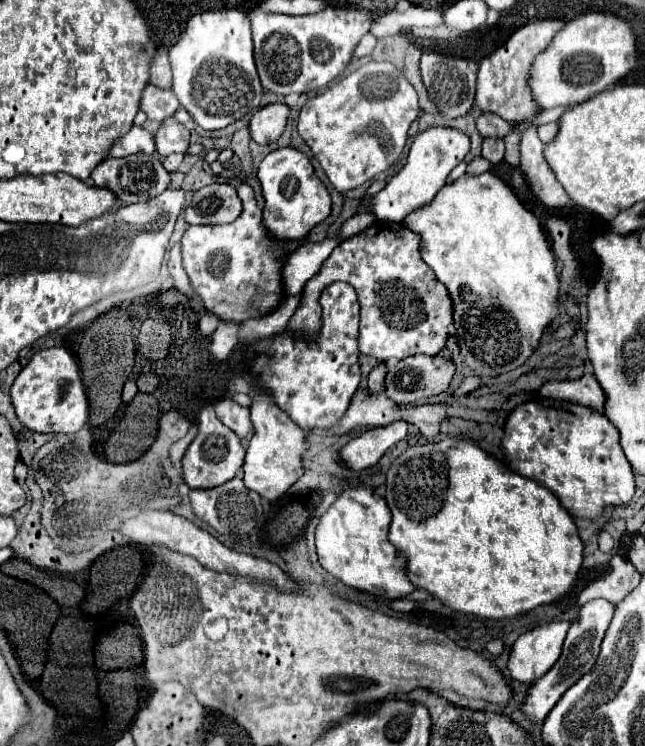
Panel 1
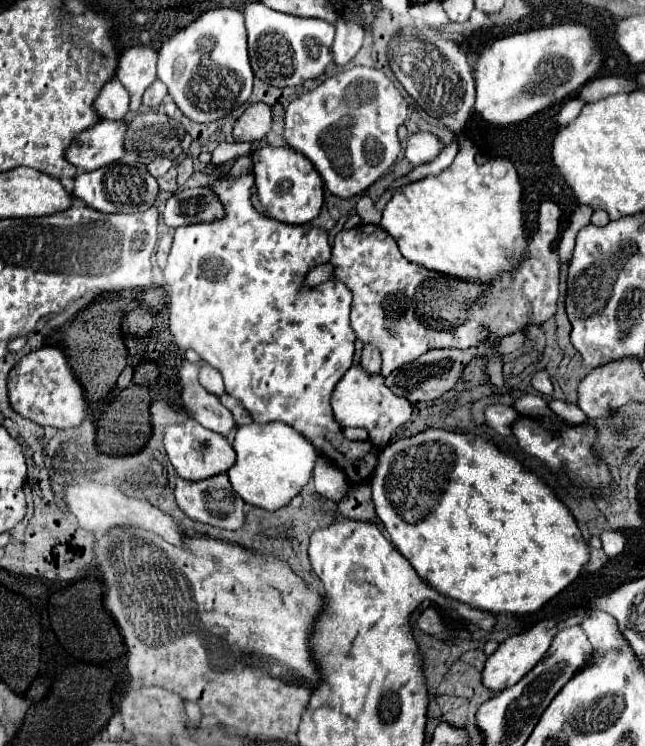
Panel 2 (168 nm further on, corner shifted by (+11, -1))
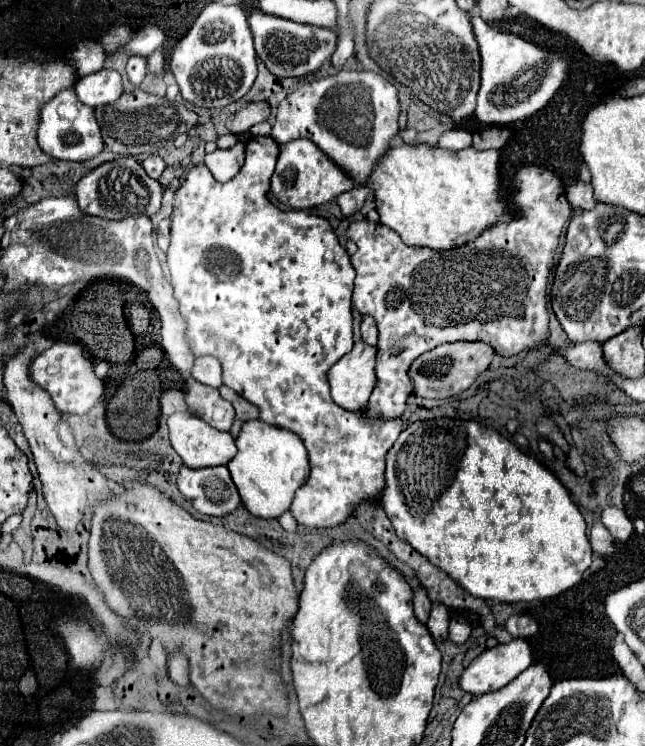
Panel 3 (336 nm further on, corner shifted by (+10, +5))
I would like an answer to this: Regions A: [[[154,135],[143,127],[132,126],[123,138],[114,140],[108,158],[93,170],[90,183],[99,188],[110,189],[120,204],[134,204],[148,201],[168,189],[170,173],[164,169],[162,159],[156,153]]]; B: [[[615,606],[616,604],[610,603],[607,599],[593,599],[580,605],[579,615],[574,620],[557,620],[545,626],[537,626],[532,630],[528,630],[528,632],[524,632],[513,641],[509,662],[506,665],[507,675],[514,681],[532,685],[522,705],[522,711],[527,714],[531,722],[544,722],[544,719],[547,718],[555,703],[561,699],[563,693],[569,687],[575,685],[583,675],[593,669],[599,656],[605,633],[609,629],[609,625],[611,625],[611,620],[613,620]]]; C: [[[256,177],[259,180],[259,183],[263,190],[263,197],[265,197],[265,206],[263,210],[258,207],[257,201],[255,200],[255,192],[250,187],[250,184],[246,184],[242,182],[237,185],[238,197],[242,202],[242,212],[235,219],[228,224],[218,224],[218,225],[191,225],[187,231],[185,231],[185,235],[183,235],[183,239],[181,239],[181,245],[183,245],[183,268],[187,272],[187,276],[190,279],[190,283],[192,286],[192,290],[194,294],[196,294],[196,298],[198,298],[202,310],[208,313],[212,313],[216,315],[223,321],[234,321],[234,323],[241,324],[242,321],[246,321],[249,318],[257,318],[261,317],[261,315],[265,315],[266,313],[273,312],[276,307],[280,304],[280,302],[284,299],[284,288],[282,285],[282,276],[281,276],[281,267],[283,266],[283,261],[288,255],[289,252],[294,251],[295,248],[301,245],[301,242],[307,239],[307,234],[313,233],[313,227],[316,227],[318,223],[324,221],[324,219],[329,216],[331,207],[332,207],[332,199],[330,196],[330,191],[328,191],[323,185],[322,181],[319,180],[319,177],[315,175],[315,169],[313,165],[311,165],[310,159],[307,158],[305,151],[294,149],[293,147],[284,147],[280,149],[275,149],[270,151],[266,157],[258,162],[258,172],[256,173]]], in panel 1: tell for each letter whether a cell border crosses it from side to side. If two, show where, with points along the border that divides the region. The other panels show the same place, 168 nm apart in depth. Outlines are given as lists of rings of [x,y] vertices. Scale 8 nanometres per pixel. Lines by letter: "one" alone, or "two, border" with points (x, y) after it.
A: two, border (155, 153), (134, 153), (120, 157), (112, 156), (109, 159)
B: two, border (571, 621), (558, 658), (547, 672), (531, 684)
C: two, border (262, 210), (261, 222), (265, 231), (273, 239), (282, 243), (300, 242)

